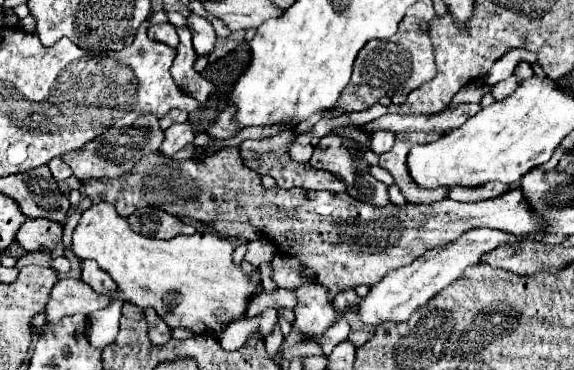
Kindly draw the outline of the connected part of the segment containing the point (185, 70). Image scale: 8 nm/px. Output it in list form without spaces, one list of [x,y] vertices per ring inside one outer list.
[[[177,29],[179,33],[179,47],[177,47],[177,57],[171,67],[171,75],[175,85],[185,93],[197,99],[199,103],[205,103],[207,97],[213,93],[213,83],[209,83],[203,75],[193,69],[195,63],[195,49],[191,45],[191,31],[189,29]]]

